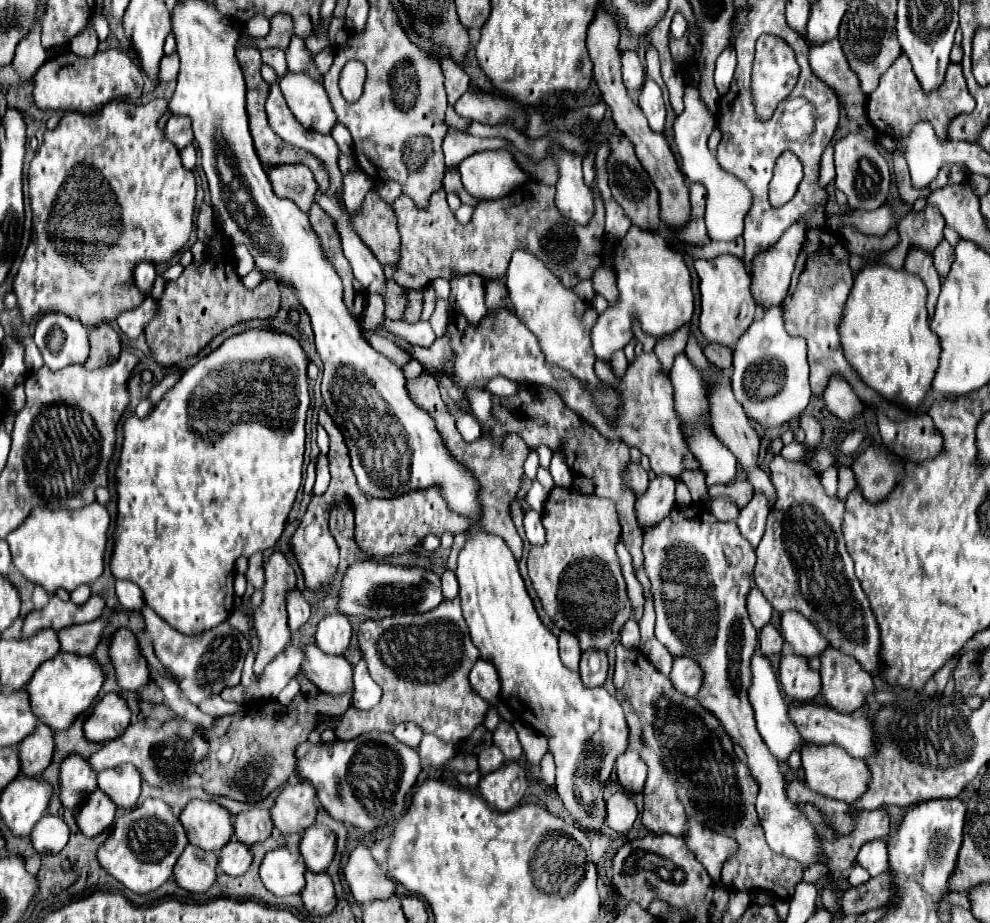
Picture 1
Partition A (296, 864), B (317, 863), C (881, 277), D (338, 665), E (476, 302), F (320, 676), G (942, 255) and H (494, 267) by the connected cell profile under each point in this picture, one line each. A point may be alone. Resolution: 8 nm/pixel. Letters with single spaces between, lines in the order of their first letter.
A
B
C
D F
E
G
H

